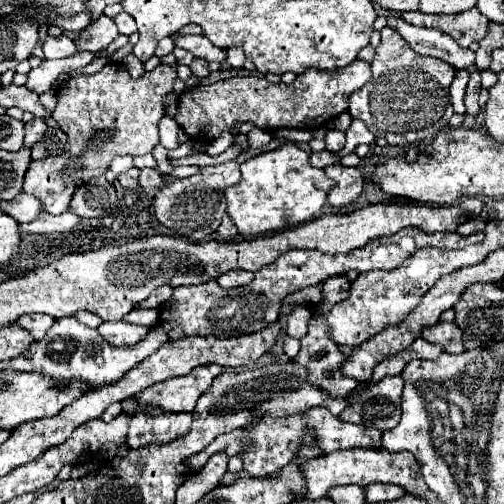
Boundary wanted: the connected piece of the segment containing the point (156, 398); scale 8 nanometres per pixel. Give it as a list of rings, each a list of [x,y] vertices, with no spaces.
[[[202,365],[188,375],[152,385],[150,389],[138,395],[138,401],[142,407],[154,405],[174,413],[190,413],[196,407],[200,395],[212,385],[214,377],[218,377],[220,373],[222,373],[220,365]]]

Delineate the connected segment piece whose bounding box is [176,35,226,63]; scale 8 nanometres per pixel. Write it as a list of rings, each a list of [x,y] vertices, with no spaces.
[[[184,35],[176,39],[176,45],[194,53],[194,57],[206,59],[206,61],[218,61],[222,63],[226,59],[226,49],[218,49],[212,45],[204,35]]]

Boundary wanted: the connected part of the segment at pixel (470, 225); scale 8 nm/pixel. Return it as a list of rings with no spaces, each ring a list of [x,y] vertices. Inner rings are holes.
[[[476,217],[476,219],[468,219],[468,221],[460,223],[458,229],[456,229],[456,233],[458,235],[472,235],[472,233],[484,231],[484,227],[486,227],[486,221],[482,221],[480,217]]]

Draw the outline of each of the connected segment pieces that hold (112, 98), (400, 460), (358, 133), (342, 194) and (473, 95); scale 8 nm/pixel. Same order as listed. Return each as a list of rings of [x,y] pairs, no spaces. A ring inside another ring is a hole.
[[[108,63],[94,75],[68,79],[56,93],[58,105],[52,115],[68,135],[64,153],[32,161],[22,191],[40,199],[44,211],[58,215],[68,211],[74,189],[82,181],[106,173],[114,157],[150,153],[160,141],[158,123],[164,117],[164,99],[172,93],[174,79],[176,69],[170,65],[158,65],[154,71],[132,79],[120,63]]]
[[[346,449],[346,451],[332,451],[320,459],[314,459],[306,465],[306,483],[308,483],[308,495],[306,499],[320,499],[328,493],[330,487],[334,485],[360,485],[366,487],[370,483],[392,483],[408,493],[414,493],[418,497],[424,495],[434,495],[428,491],[420,467],[414,461],[412,453],[398,451],[398,453],[388,453],[386,449]]]
[[[354,119],[354,125],[350,125],[350,129],[346,131],[346,137],[348,137],[346,145],[340,151],[342,157],[348,155],[348,153],[352,153],[362,143],[366,143],[366,145],[374,145],[376,143],[376,135],[372,135],[370,129],[362,121],[358,121],[358,119]]]
[[[334,163],[326,167],[326,175],[336,181],[336,187],[328,193],[330,205],[334,207],[348,205],[362,193],[364,179],[358,167],[344,167],[340,163]]]
[[[474,71],[470,75],[470,83],[466,89],[466,113],[470,115],[478,115],[480,113],[480,105],[478,105],[478,97],[480,97],[480,71]]]

